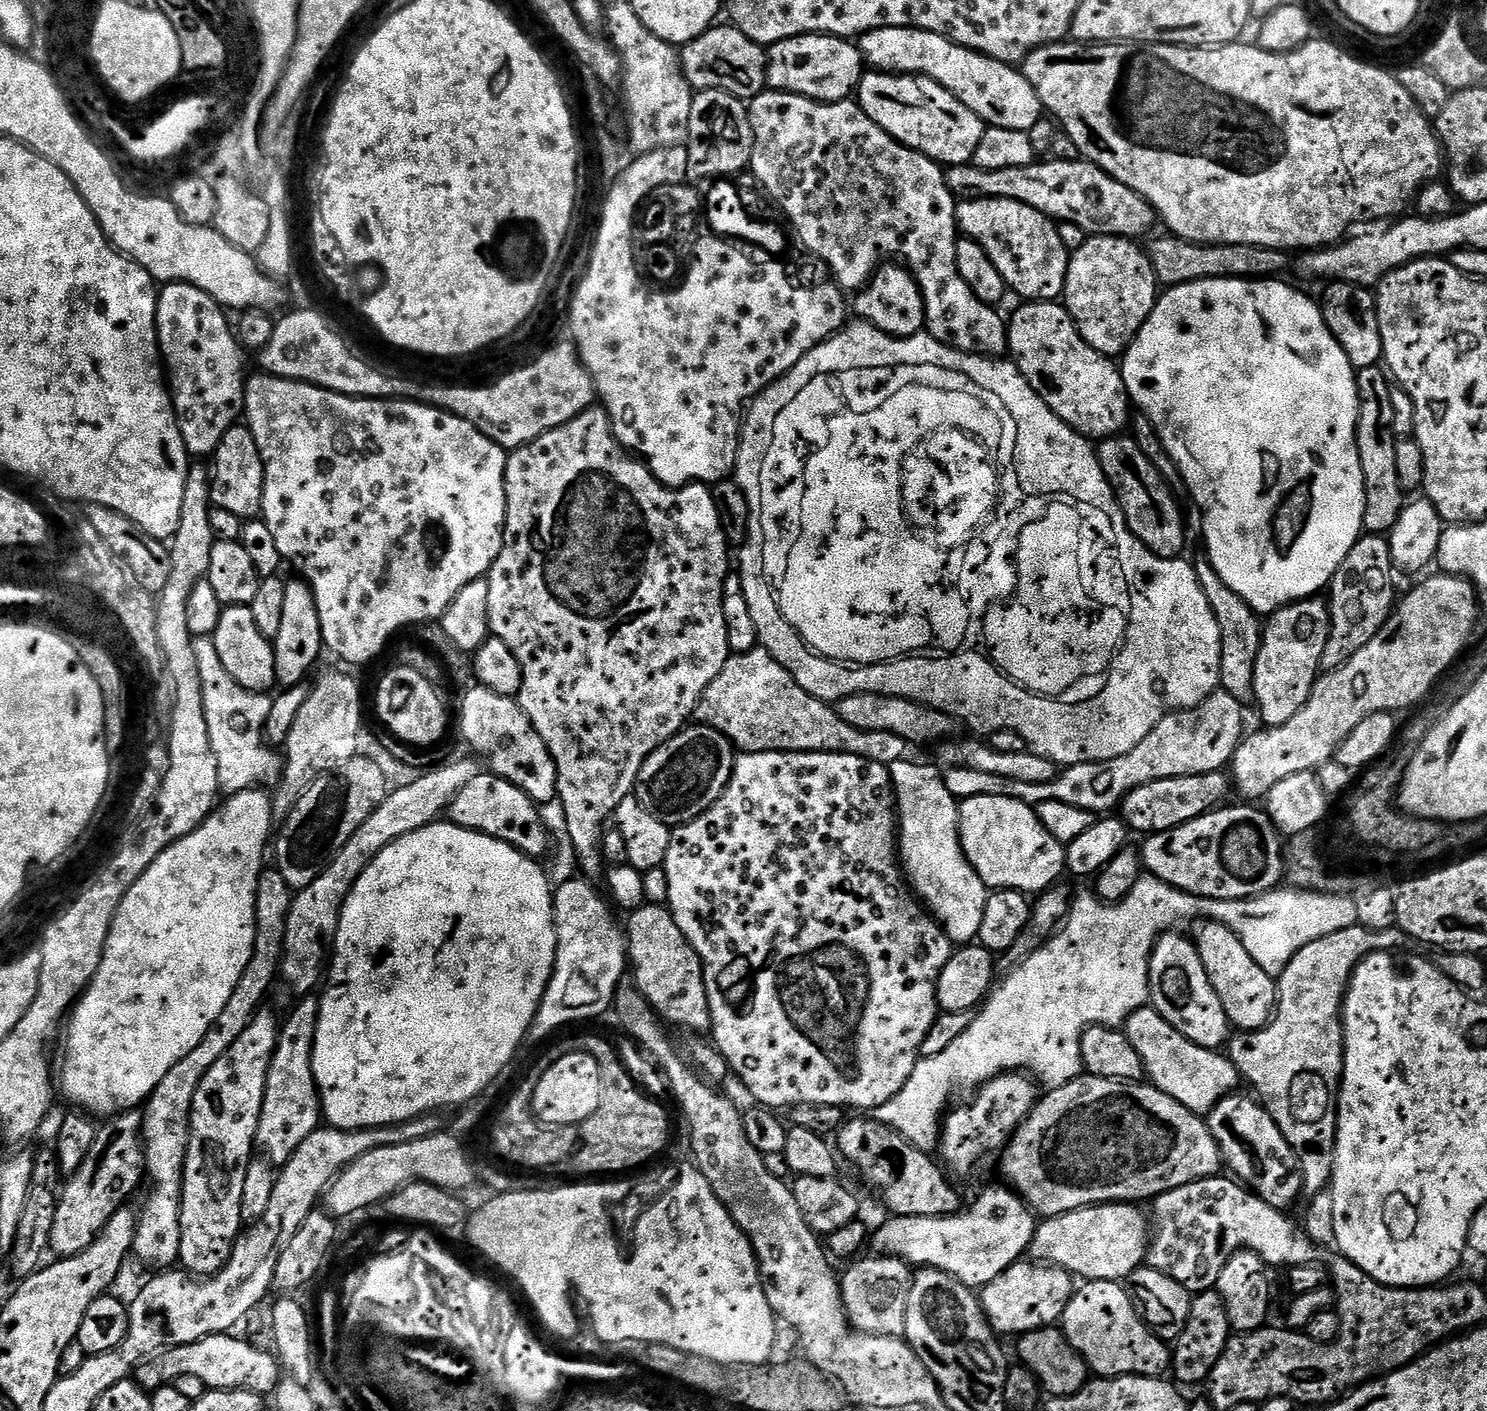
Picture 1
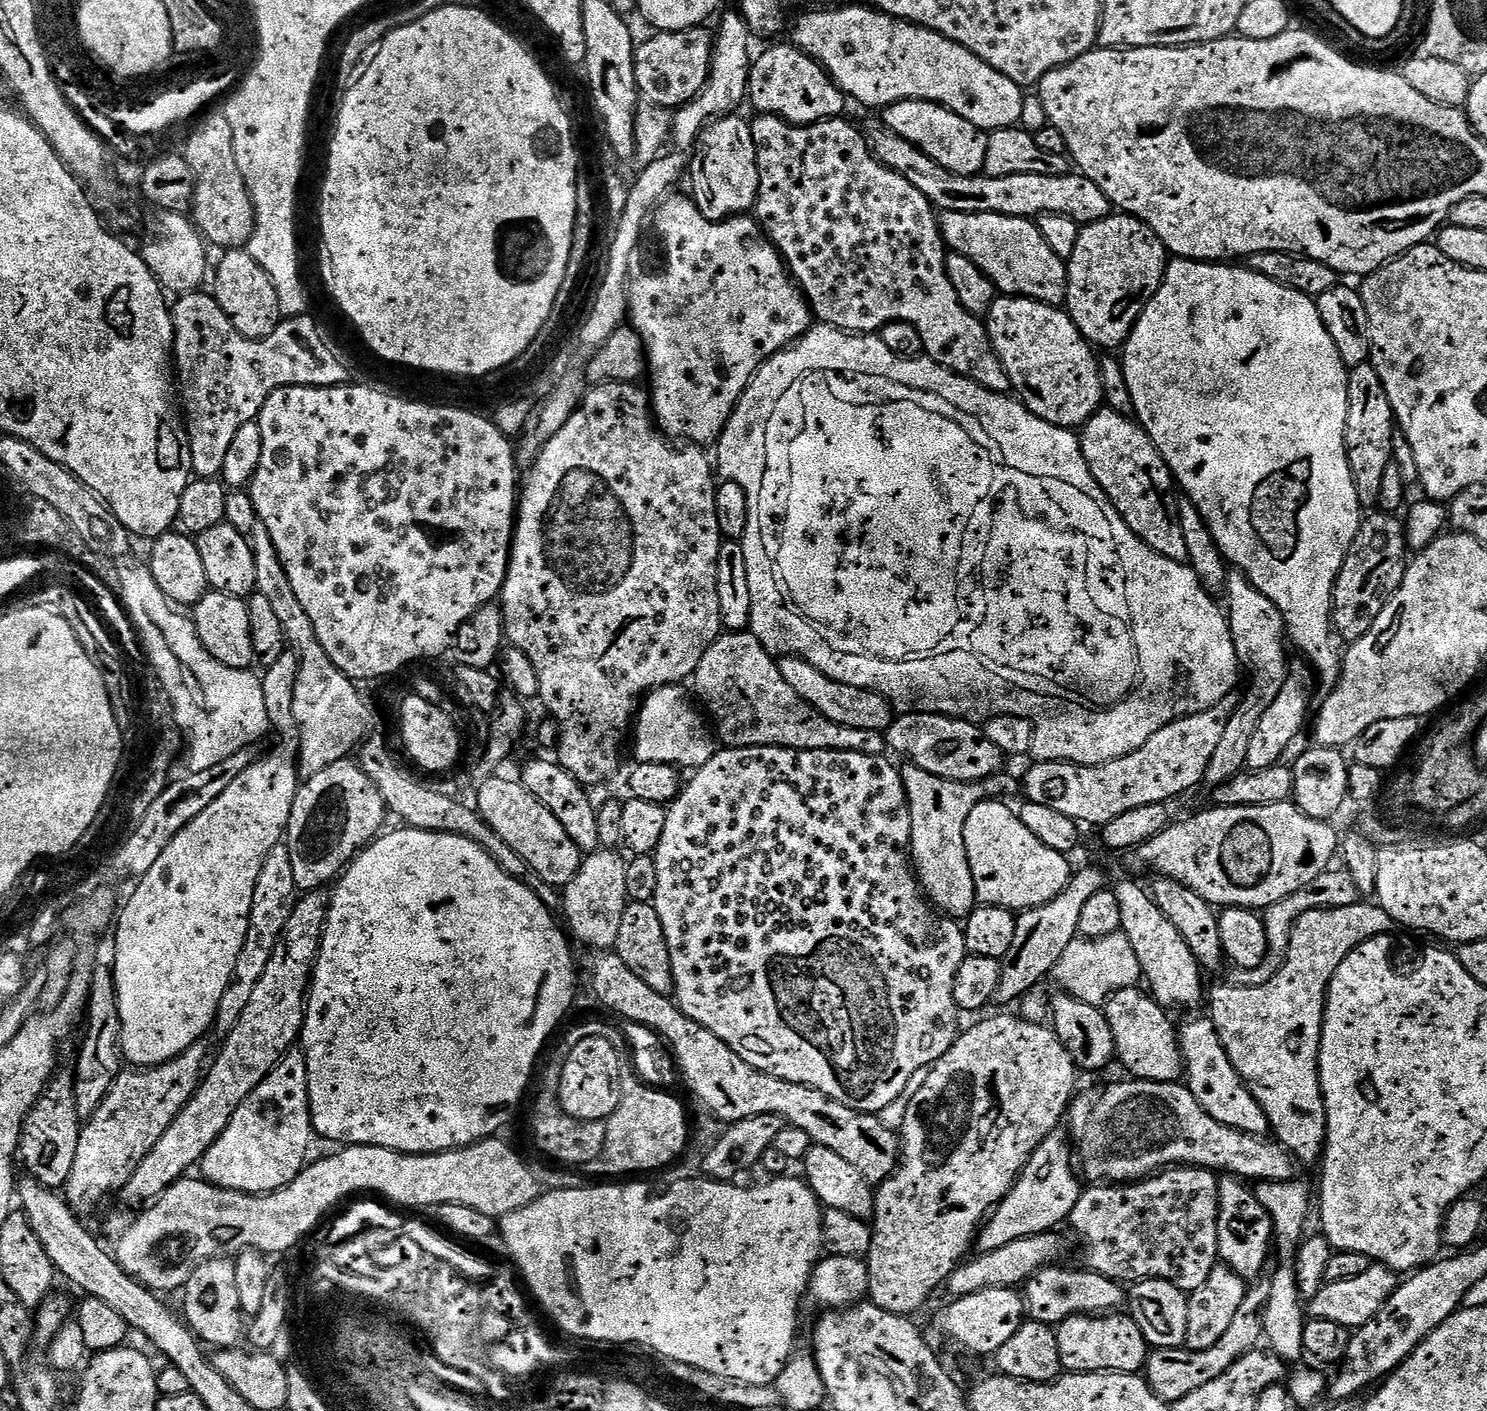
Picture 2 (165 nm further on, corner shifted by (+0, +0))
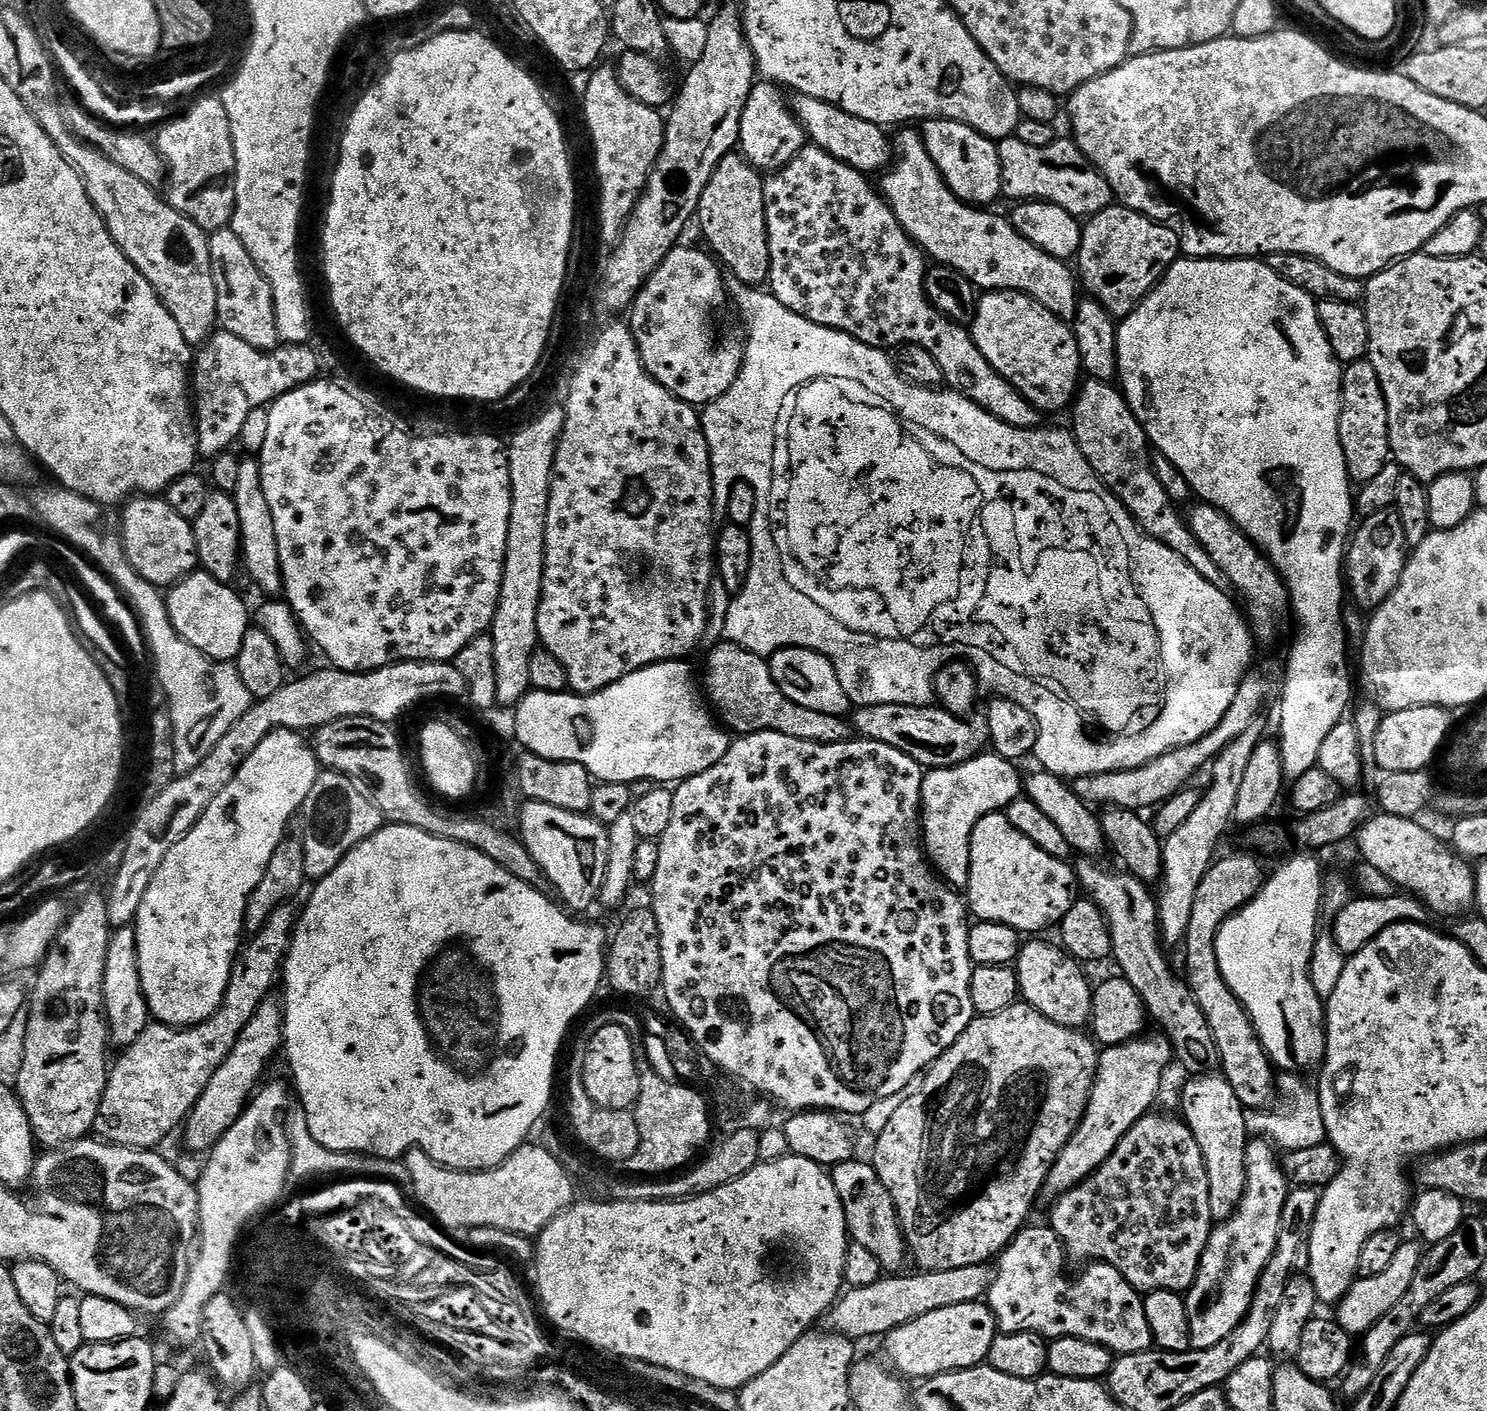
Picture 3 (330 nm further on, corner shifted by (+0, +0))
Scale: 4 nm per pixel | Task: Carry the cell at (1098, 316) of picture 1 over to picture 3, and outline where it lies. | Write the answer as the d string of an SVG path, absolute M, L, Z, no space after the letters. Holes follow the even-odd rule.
M1109 206L1103 208L1098 215L1091 217L1083 225L1084 233L1080 243L1078 265L1078 280L1089 297L1097 300L1100 305L1114 318L1130 315L1144 297L1156 287L1158 281L1164 277L1168 268L1181 259L1180 239L1174 230L1167 228L1142 212L1135 212L1123 206Z

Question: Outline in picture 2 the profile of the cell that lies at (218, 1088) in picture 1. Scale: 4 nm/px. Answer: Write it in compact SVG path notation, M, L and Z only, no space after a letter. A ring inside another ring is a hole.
M217 1258L199 1264L184 1283L182 1295L182 1316L197 1340L212 1350L234 1348L241 1343L246 1332L246 1316L240 1309L235 1266L231 1259Z

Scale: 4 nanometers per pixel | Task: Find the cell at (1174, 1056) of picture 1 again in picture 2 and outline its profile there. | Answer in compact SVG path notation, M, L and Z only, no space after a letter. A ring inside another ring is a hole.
M1143 987L1123 988L1112 993L1102 1008L1114 1034L1116 1060L1129 1077L1163 1084L1177 1083L1184 1076L1184 1059L1180 1053L1177 1029L1168 1021L1169 1013L1153 1000Z

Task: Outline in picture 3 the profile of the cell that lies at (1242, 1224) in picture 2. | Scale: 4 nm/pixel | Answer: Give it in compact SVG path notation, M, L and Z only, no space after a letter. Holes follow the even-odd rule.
M1223 1075L1192 1076L1189 1081L1189 1084L1180 1092L1180 1108L1184 1111L1182 1119L1194 1134L1202 1150L1202 1158L1206 1162L1206 1178L1210 1182L1212 1219L1216 1222L1229 1220L1233 1210L1242 1202L1242 1194L1246 1190L1246 1150L1250 1139L1244 1117L1246 1109L1244 1103L1238 1098L1234 1086L1230 1086L1230 1082L1225 1080Z

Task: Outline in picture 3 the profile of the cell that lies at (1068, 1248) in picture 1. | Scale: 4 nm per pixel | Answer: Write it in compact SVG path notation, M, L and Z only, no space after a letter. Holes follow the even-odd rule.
M988 1264L958 1266L958 1270L937 1272L920 1270L915 1274L917 1276L888 1274L874 1282L874 1286L848 1288L830 1309L831 1331L847 1336L853 1342L861 1342L867 1336L883 1338L898 1326L914 1322L914 1318L922 1318L922 1314L930 1314L930 1310L946 1310L946 1306L983 1301L992 1285L992 1272Z

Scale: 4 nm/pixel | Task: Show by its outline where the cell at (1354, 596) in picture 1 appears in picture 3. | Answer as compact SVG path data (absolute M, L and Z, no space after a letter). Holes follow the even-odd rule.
M1387 508L1378 514L1363 517L1347 545L1342 569L1351 603L1353 600L1357 604L1353 605L1360 610L1375 610L1385 604L1398 586L1409 559L1410 552L1402 534L1402 518L1398 518L1395 510Z

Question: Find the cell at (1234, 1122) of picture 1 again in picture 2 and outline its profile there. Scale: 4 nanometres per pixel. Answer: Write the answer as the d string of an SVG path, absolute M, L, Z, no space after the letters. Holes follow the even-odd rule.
M1211 1019L1188 1020L1184 1025L1179 1025L1178 1039L1180 1053L1184 1059L1186 1087L1190 1094L1194 1094L1198 1106L1202 1106L1202 1110L1206 1110L1210 1118L1226 1126L1236 1128L1240 1132L1248 1132L1252 1136L1264 1136L1269 1131L1266 1114L1234 1070Z

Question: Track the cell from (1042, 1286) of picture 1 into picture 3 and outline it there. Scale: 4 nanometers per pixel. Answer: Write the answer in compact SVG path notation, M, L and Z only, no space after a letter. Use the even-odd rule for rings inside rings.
M977 1302L946 1306L946 1310L930 1310L930 1314L922 1314L922 1318L914 1318L914 1322L906 1322L889 1332L883 1337L882 1344L888 1355L887 1363L901 1377L923 1382L929 1376L941 1376L943 1372L981 1367L987 1361L996 1335L994 1314L987 1303Z

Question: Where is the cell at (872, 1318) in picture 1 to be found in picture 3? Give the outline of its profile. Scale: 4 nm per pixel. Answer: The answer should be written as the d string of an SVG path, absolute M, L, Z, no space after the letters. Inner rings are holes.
M1017 1002L1011 1004L1006 1010L1002 1010L993 1016L977 1015L970 1027L965 1028L963 1034L956 1038L954 1043L949 1044L945 1052L940 1053L937 1060L932 1061L931 1068L927 1069L924 1081L922 1082L922 1090L918 1090L918 1094L910 1094L906 1098L906 1102L902 1102L902 1106L898 1106L898 1111L890 1118L890 1122L886 1126L886 1130L882 1130L875 1137L876 1153L870 1156L871 1163L876 1169L878 1178L886 1186L886 1190L890 1194L890 1198L896 1207L896 1213L900 1219L900 1229L904 1231L904 1243L907 1244L911 1259L916 1259L916 1268L925 1272L937 1272L938 1270L958 1270L958 1266L974 1266L975 1264L988 1264L995 1261L1003 1252L1004 1248L1011 1240L1020 1233L1021 1228L1029 1223L1028 1215L1032 1212L1032 1207L1036 1204L1036 1195L1039 1197L1044 1191L1044 1183L1050 1174L1050 1170L1054 1166L1054 1162L1058 1158L1058 1154L1068 1145L1068 1139L1074 1134L1074 1130L1080 1124L1084 1112L1088 1108L1088 1099L1092 1097L1092 1084L1096 1080L1096 1061L1098 1059L1098 1048L1095 1043L1087 1035L1084 1037L1083 1031L1075 1028L1067 1028L1066 1026L1058 1026L1058 1022L1050 1022L1050 1018L1046 1018L1042 1014L1038 1014L1038 1010L1034 1010L1028 1004Z

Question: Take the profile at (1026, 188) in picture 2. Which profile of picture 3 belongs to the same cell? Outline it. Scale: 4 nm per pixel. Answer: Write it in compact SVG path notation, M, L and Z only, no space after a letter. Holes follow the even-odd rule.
M799 94L791 97L790 107L797 122L804 128L805 137L815 147L826 150L826 154L838 158L838 162L865 174L883 173L893 163L894 144L890 136L884 133L887 131L881 125L866 122L866 118L858 118L854 114L846 114L846 110L830 102Z

